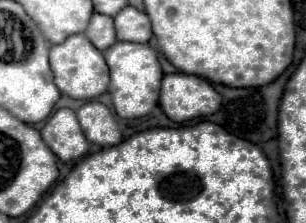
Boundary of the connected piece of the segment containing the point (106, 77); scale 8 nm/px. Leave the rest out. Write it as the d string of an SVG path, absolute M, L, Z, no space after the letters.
M73 34L65 42L51 46L49 62L51 62L51 70L55 76L57 88L71 98L89 100L89 98L95 98L107 90L110 80L109 67L105 64L103 54L87 40L85 34Z

